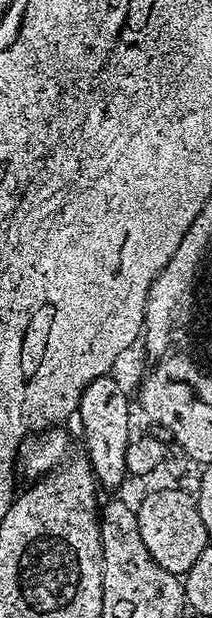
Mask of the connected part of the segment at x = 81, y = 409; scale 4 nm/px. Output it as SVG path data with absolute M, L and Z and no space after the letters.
M106 375L91 382L77 404L76 416L81 417L81 433L85 436L84 452L93 468L93 478L102 490L117 489L127 481L127 447L131 440L129 400L130 394L120 390L110 375Z

